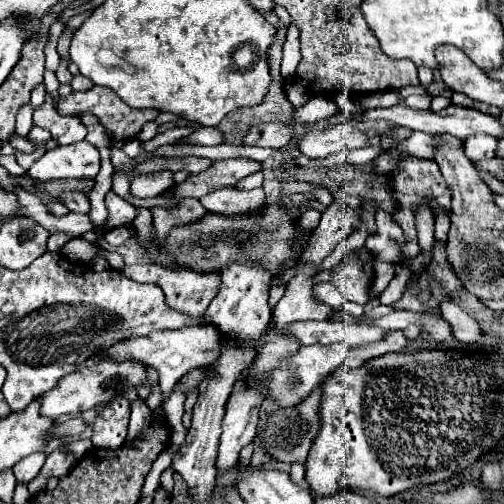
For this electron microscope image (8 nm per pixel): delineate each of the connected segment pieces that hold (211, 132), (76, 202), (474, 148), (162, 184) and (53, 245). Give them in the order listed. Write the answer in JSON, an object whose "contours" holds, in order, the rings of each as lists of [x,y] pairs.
{"contours":[[[[199,127],[199,129],[195,129],[189,137],[179,139],[177,143],[187,141],[189,145],[219,145],[221,139],[223,139],[223,137],[221,137],[221,133],[219,133],[217,129],[213,129],[213,127]]],[[[73,191],[73,193],[61,195],[61,199],[63,199],[63,205],[65,205],[69,211],[73,211],[73,213],[83,213],[83,215],[87,215],[89,209],[91,209],[89,197],[87,197],[85,193]]],[[[471,135],[463,147],[465,147],[465,155],[471,161],[479,161],[479,159],[493,159],[497,153],[497,137],[491,135]]],[[[159,171],[159,173],[147,175],[147,187],[131,187],[131,193],[135,197],[157,197],[173,185],[173,173],[171,171]]],[[[61,231],[56,232],[48,239],[48,242],[47,242],[48,251],[59,252],[62,246],[71,238],[73,237],[64,232],[61,232]]]]}

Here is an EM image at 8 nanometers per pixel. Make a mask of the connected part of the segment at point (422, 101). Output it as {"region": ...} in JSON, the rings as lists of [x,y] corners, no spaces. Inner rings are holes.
{"region":[[[409,95],[409,97],[405,97],[405,105],[409,105],[411,109],[429,109],[431,107],[431,99],[429,97],[421,97],[421,95]]]}

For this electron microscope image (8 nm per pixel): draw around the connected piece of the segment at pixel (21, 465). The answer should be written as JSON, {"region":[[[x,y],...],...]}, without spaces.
{"region":[[[33,453],[33,455],[29,455],[29,457],[25,457],[19,461],[12,468],[17,483],[27,485],[41,471],[43,463],[45,463],[45,453]]]}

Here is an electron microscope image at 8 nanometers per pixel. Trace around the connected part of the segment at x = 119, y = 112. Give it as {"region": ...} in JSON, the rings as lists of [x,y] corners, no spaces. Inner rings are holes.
{"region":[[[95,85],[91,91],[83,91],[83,93],[71,93],[69,97],[61,97],[59,99],[59,113],[61,115],[81,115],[81,113],[91,113],[95,115],[101,125],[105,127],[109,139],[113,141],[127,141],[127,139],[133,139],[141,127],[147,123],[147,121],[153,121],[159,111],[151,111],[151,109],[131,109],[127,103],[123,103],[111,89],[107,87],[99,87]]]}

